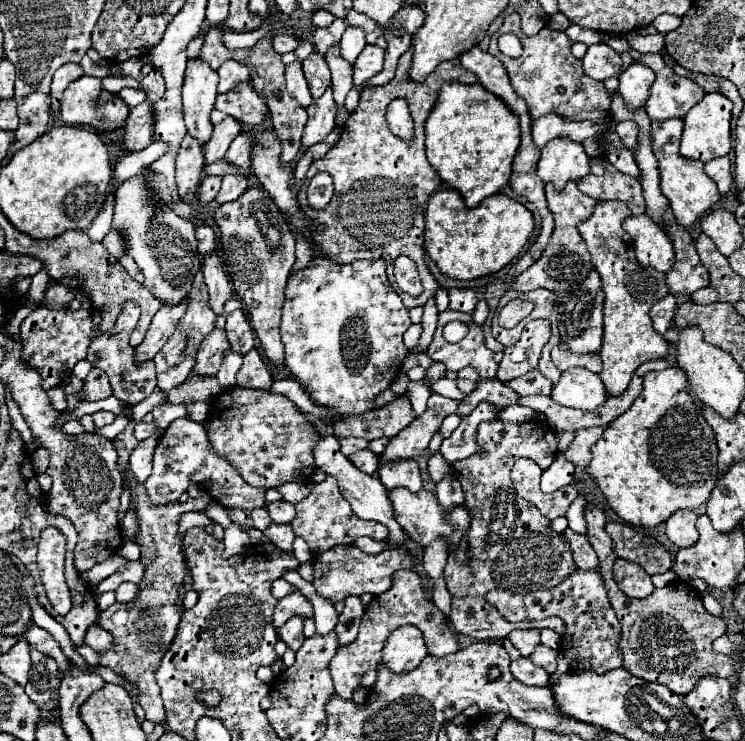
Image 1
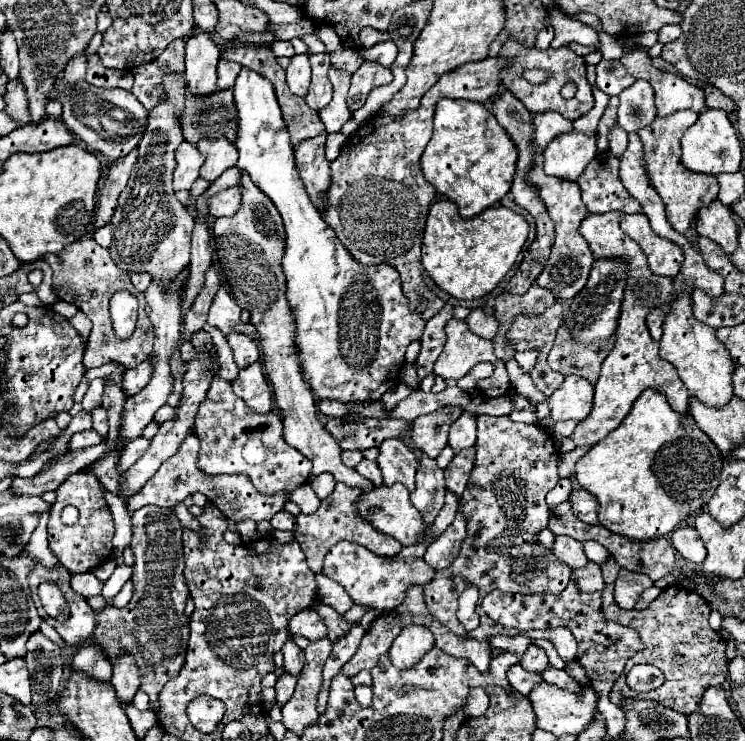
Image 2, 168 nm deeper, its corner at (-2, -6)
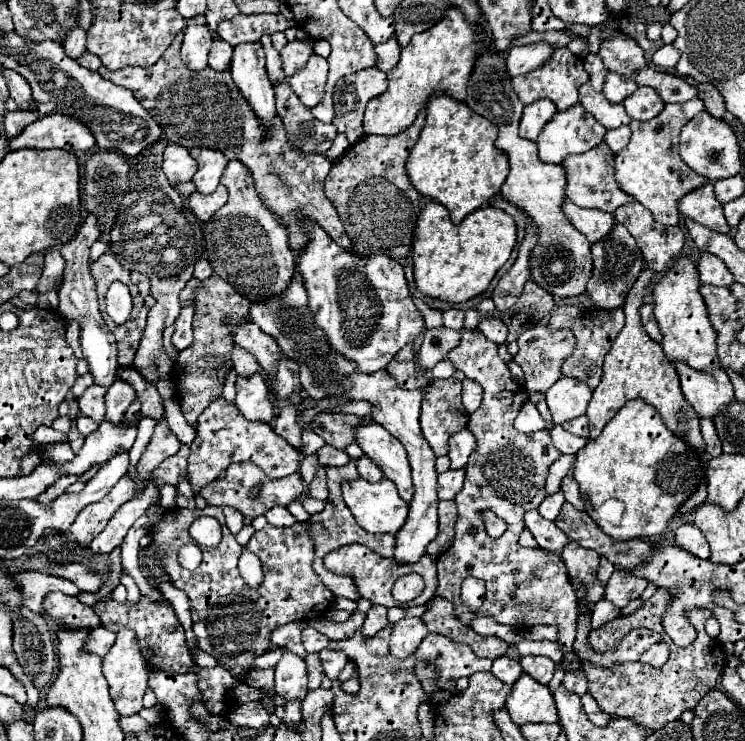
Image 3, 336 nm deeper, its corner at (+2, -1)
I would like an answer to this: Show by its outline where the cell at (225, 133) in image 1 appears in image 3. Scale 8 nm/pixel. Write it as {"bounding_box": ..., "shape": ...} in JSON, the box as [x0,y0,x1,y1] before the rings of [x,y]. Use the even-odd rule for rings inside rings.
{"bounding_box":[190,149,228,193],"shape":[[[192,149],[190,155],[198,163],[198,171],[192,177],[192,183],[196,185],[198,193],[214,193],[228,163],[226,157],[212,149]]]}

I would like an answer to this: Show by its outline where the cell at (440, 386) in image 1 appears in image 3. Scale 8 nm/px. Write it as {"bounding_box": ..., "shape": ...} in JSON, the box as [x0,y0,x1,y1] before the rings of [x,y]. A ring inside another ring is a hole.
{"bounding_box":[514,401,554,433],"shape":[[[528,401],[528,403],[520,409],[520,413],[518,413],[516,421],[514,421],[514,427],[516,427],[516,431],[520,431],[520,433],[530,433],[530,431],[552,429],[554,425],[552,425],[552,423],[546,423],[546,421],[540,417],[536,405]]]}

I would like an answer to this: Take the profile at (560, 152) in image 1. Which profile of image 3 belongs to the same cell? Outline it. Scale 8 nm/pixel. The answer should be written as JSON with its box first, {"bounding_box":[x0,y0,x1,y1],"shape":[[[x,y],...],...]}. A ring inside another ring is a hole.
{"bounding_box":[536,103,606,163],"shape":[[[580,103],[572,109],[566,111],[558,111],[556,117],[552,117],[544,129],[540,131],[536,145],[538,145],[538,157],[544,163],[562,163],[564,157],[572,155],[572,153],[586,153],[588,149],[596,147],[602,143],[606,133],[606,127],[600,125]]]}

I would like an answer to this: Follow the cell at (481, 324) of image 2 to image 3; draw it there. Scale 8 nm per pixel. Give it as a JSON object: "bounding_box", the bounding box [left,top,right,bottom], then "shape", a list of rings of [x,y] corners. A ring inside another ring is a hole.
{"bounding_box":[480,319,506,345],"shape":[[[482,319],[480,323],[480,331],[494,343],[504,345],[506,343],[506,325],[500,319]]]}

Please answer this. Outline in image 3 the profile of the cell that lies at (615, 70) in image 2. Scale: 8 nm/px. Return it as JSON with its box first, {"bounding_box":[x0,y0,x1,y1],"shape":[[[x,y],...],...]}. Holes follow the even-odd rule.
{"bounding_box":[604,73,638,103],"shape":[[[608,73],[606,83],[604,83],[604,95],[610,103],[622,103],[636,89],[638,89],[638,85],[634,81],[628,81],[628,79],[620,77],[618,73]]]}

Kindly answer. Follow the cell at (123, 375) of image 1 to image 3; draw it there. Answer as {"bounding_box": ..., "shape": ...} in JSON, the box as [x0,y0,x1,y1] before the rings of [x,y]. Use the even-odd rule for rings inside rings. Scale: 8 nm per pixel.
{"bounding_box":[106,281,132,325],"shape":[[[120,281],[112,283],[106,295],[106,313],[112,317],[116,325],[122,325],[130,317],[130,311],[132,311],[132,297],[128,287]]]}

